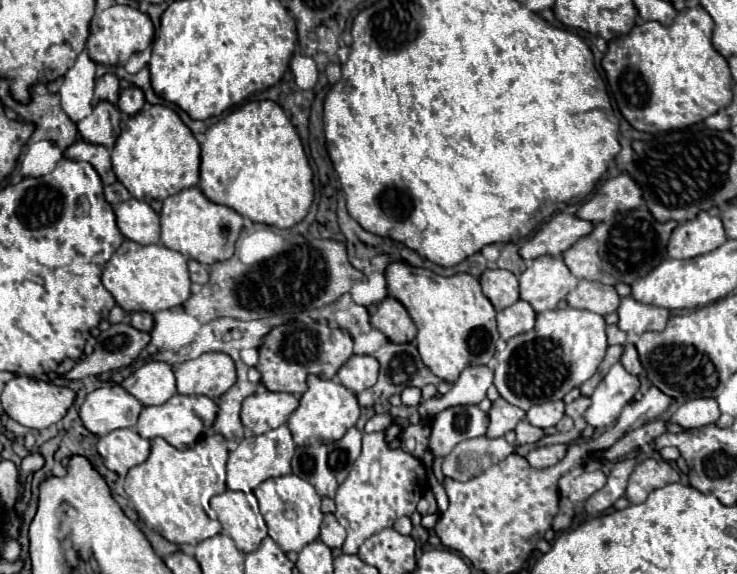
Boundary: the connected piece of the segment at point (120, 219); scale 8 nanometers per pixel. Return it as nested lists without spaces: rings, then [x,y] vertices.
[[[128,199],[114,209],[120,233],[140,245],[160,243],[160,219],[154,209],[138,199]]]

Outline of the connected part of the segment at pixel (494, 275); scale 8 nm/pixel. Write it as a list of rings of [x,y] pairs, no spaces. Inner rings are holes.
[[[486,269],[480,275],[480,283],[482,283],[482,291],[484,295],[492,301],[492,305],[500,311],[510,307],[512,303],[516,303],[520,299],[520,291],[518,291],[518,279],[512,271],[504,271],[504,269]]]

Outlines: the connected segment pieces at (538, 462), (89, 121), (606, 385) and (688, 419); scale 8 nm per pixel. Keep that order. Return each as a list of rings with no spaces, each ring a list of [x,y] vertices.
[[[550,445],[550,447],[540,447],[540,449],[530,451],[526,455],[526,461],[534,469],[548,469],[556,465],[564,455],[566,455],[566,445]]]
[[[100,101],[88,117],[76,123],[76,127],[86,143],[112,149],[120,135],[120,111],[116,105]]]
[[[622,363],[612,365],[608,375],[598,383],[592,393],[592,405],[584,413],[588,425],[596,429],[608,429],[620,417],[622,407],[634,399],[634,393],[640,389],[636,375],[628,373]]]
[[[700,397],[700,399],[692,399],[680,405],[668,417],[668,423],[678,423],[684,429],[694,429],[694,427],[712,425],[718,417],[720,417],[720,409],[718,409],[716,399]]]

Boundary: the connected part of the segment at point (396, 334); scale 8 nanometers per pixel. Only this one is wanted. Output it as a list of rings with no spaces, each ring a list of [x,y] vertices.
[[[386,297],[382,303],[378,303],[370,323],[380,329],[392,343],[410,343],[418,333],[406,307],[394,297]]]

